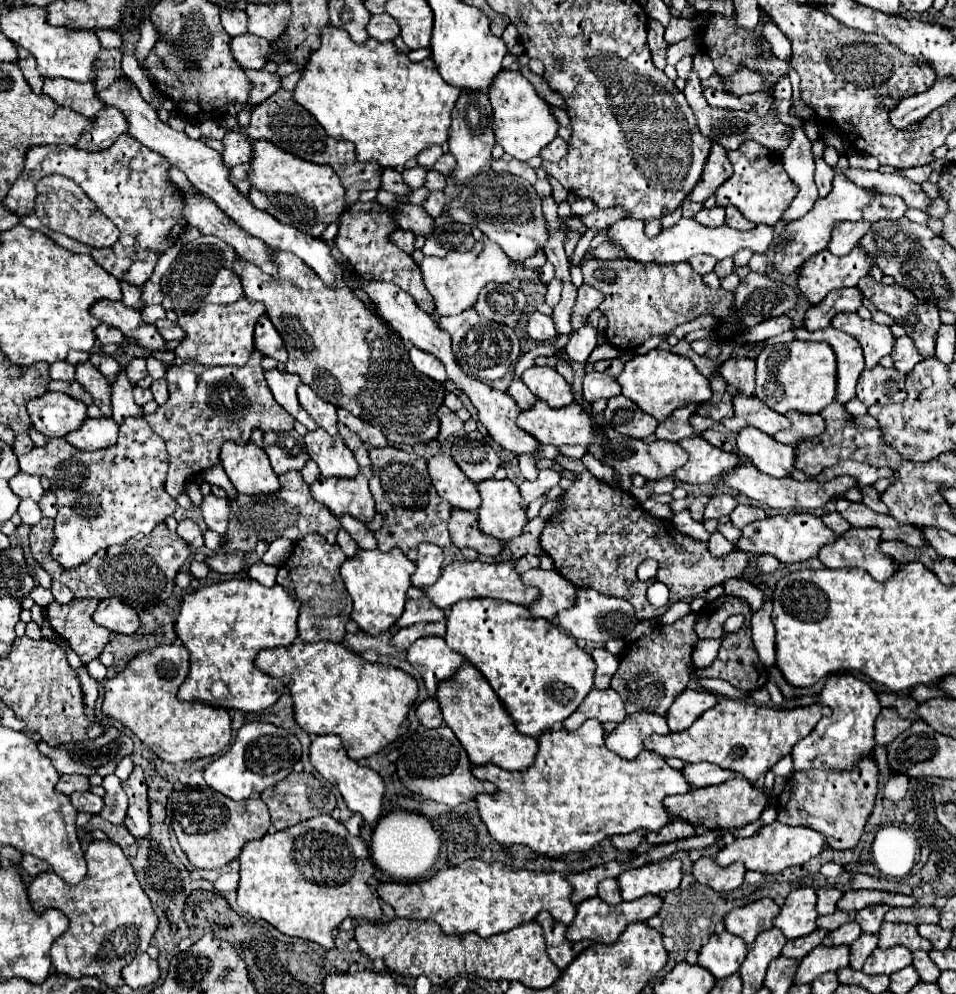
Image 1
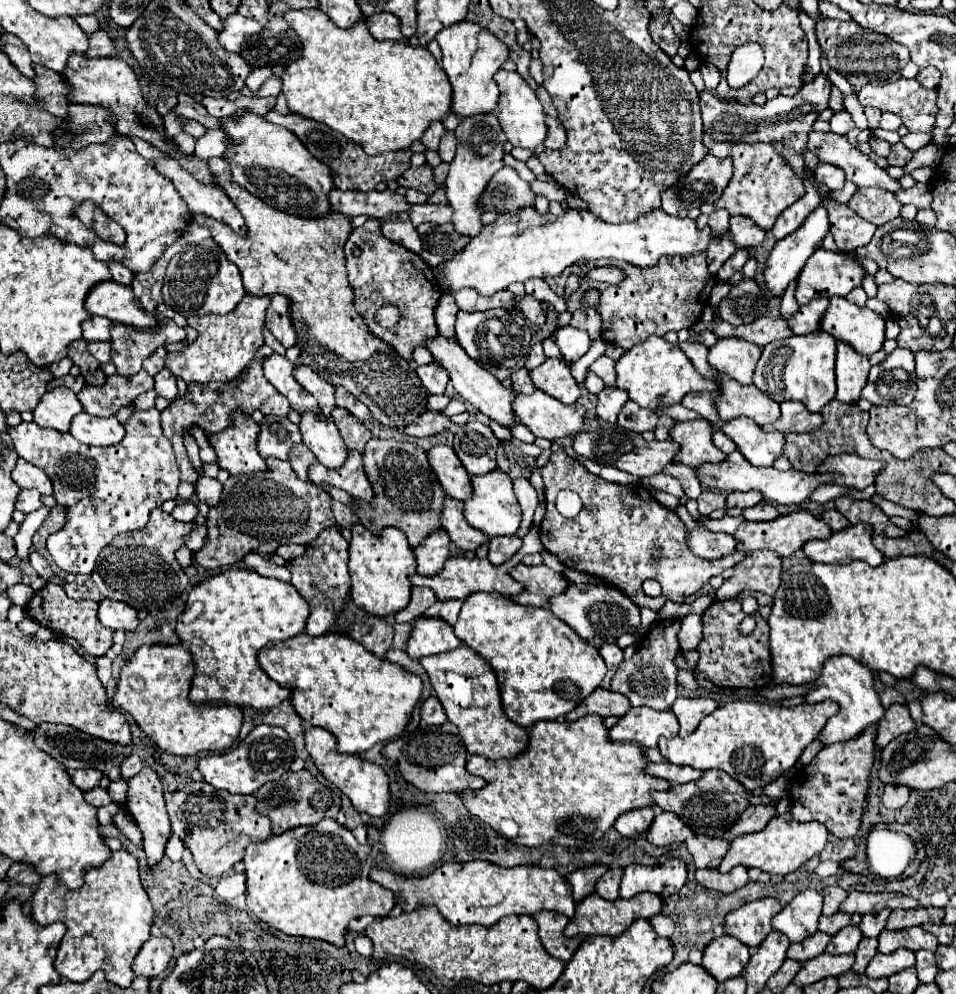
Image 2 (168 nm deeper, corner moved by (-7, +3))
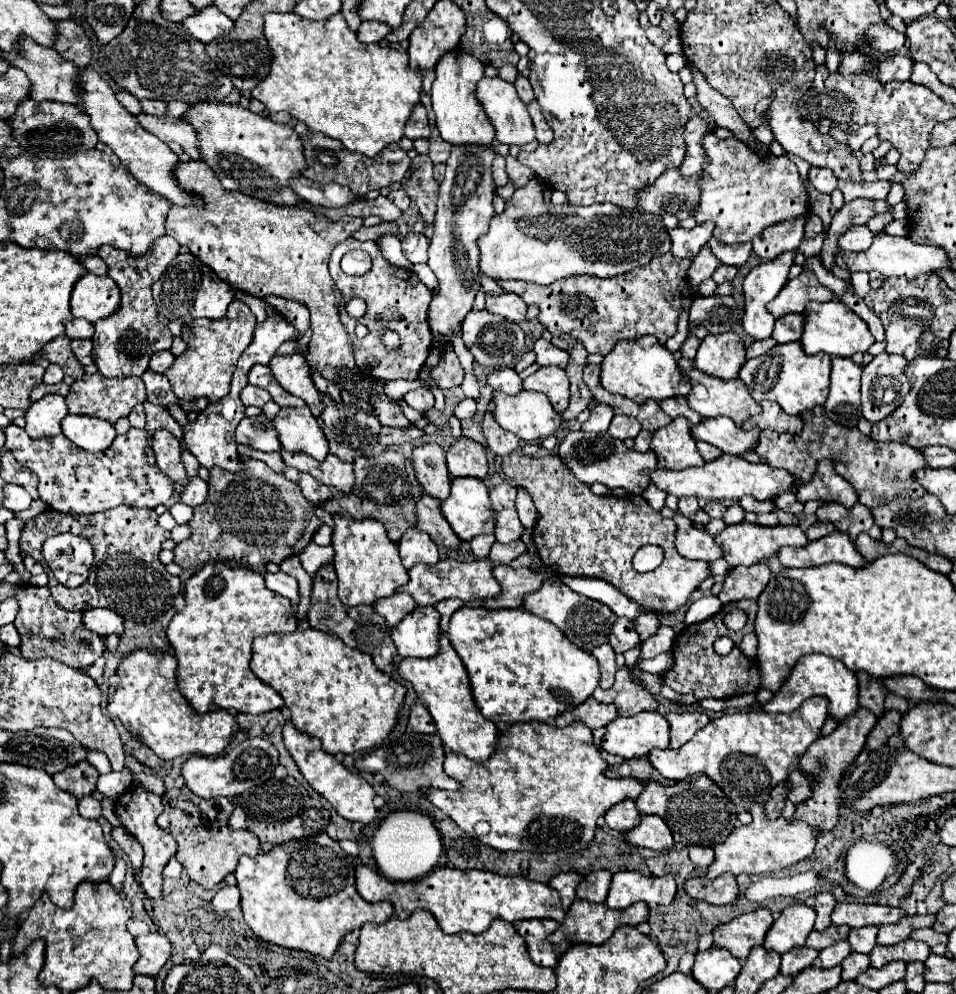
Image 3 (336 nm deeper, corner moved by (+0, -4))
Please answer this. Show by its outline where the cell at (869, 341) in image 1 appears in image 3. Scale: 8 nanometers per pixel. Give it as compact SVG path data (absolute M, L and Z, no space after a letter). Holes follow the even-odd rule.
M840 300L830 302L808 302L804 310L804 332L802 332L802 348L806 354L824 352L828 356L852 356L856 352L866 352L874 344L874 336L870 334L866 322L858 314L854 314Z

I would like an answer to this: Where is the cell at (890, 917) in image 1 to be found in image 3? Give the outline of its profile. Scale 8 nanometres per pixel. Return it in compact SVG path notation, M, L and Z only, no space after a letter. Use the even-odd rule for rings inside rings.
M916 914L916 916L904 916L904 918L900 918L900 922L896 922L896 924L880 926L876 942L878 942L878 944L884 944L884 946L892 946L892 944L896 944L896 942L906 940L912 930L930 928L932 924L934 924L934 914L926 914L926 916L918 916L918 914Z

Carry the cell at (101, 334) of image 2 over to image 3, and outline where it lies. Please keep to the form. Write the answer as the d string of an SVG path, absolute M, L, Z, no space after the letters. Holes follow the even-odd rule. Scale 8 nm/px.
M68 320L64 322L68 338L92 338L94 326L88 320Z

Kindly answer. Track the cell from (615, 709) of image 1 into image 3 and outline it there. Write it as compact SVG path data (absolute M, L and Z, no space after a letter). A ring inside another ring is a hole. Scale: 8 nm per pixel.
M588 698L580 706L572 708L570 712L566 712L566 716L570 716L572 720L584 722L590 730L596 730L596 728L608 726L618 714L616 714L616 706L600 704L594 698Z

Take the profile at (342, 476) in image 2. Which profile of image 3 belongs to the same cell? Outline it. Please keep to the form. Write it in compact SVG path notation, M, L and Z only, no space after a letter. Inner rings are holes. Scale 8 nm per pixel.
M282 448L282 460L288 466L294 466L300 472L312 474L316 480L328 486L336 486L344 494L348 494L354 486L354 472L352 464L340 460L334 454L328 454L324 462L316 462L314 458L308 458L308 454L290 454L290 450Z

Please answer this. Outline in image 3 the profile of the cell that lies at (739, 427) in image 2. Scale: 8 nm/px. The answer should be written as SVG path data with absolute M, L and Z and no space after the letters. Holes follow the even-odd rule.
M720 416L720 418L704 418L704 422L690 428L690 434L692 434L692 438L704 440L704 442L720 448L726 454L738 456L756 446L760 428L754 426L750 430L742 430L730 418Z

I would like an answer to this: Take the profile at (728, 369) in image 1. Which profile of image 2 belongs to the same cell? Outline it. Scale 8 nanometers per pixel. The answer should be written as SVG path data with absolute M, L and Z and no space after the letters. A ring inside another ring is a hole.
M739 337L719 339L715 347L709 349L709 365L717 371L731 375L741 385L751 385L751 375L755 373L755 363L759 361L761 349Z

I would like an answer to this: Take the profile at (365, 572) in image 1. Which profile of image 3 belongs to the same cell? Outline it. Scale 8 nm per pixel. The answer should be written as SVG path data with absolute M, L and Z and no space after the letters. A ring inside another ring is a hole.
M334 514L332 548L334 548L334 570L338 576L338 598L344 606L374 604L396 592L396 588L408 582L406 568L400 562L398 546L390 542L386 530L374 518L354 520L348 514Z

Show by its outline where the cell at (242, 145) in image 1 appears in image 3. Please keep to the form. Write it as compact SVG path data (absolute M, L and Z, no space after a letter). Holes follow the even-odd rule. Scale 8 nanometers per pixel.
M136 114L136 118L144 130L158 136L162 142L178 142L192 160L200 160L196 148L196 132L192 126L188 126L188 122L184 122L184 118L160 118L152 114Z

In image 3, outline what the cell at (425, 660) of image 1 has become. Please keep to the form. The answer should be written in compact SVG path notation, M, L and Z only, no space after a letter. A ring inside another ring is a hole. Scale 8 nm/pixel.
M418 606L390 630L390 638L402 658L432 658L438 652L438 614L434 606Z

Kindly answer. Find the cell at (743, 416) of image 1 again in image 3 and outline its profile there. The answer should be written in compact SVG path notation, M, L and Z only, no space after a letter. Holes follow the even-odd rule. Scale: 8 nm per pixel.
M696 368L682 372L692 382L692 390L686 396L686 402L704 418L728 416L738 426L742 426L746 418L760 414L760 404L750 396L748 388L744 386L744 382L740 382L740 378L720 380L702 374Z

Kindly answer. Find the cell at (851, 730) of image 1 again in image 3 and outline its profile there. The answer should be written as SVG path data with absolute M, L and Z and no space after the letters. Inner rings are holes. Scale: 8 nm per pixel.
M806 654L792 668L788 682L784 682L784 686L772 696L772 700L768 700L762 706L762 710L764 712L794 712L810 696L826 696L830 700L830 716L834 716L838 722L842 722L844 718L848 718L848 714L854 714L858 708L856 676L842 662L836 662L832 656L824 656L824 654L810 654L808 656Z

